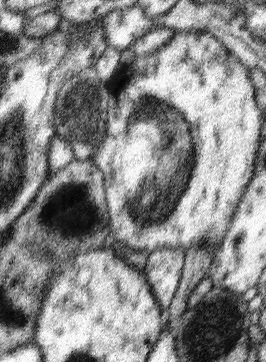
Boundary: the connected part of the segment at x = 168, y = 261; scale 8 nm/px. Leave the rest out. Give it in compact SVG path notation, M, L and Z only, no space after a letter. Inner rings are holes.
M157 247L149 253L142 270L162 310L172 303L180 283L185 250L184 247Z

